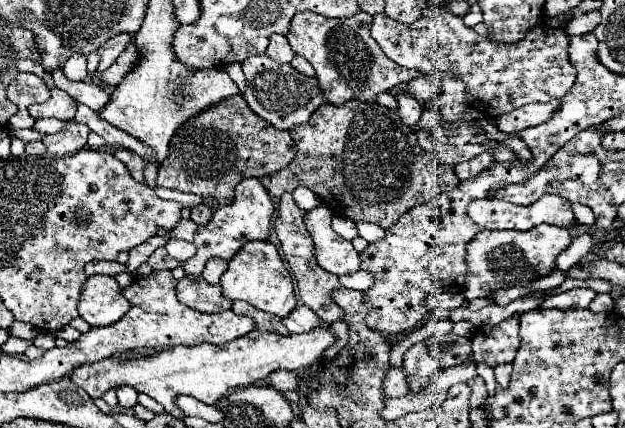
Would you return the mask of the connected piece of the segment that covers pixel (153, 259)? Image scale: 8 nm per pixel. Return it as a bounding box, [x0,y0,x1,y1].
[147,248,181,270]

